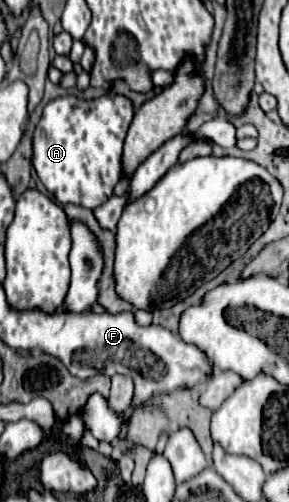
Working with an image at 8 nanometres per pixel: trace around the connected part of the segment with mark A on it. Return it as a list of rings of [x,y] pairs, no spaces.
[[[119,93],[85,101],[63,95],[49,101],[33,137],[33,165],[45,189],[63,205],[77,203],[87,209],[103,205],[123,173],[123,143],[133,121],[133,101]]]

